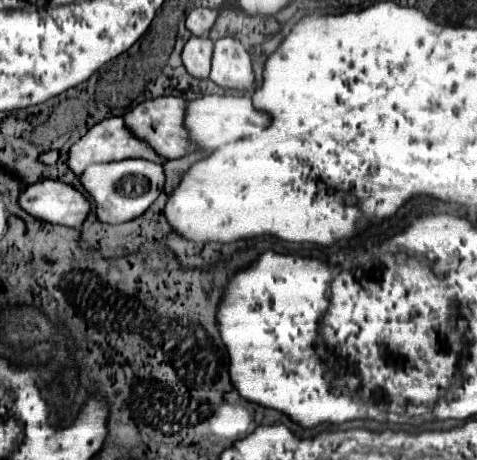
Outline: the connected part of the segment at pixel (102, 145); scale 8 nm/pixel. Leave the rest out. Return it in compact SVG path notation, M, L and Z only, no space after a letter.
M106 118L98 124L94 124L78 142L74 142L68 150L68 168L74 172L74 174L80 174L84 172L86 166L90 164L96 164L96 162L114 162L114 160L124 160L124 158L146 158L146 160L152 160L152 162L164 162L162 158L158 158L150 148L148 144L140 142L138 138L134 138L122 118Z

